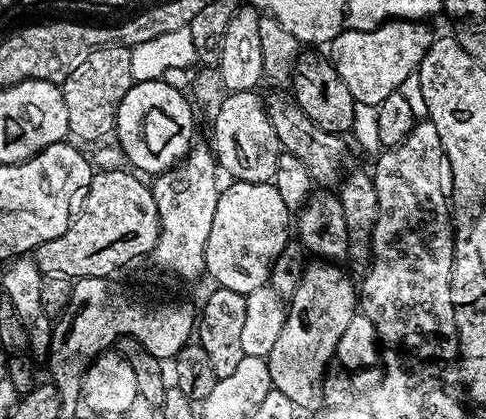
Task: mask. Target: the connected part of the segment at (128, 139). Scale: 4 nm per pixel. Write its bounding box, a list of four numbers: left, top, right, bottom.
[111,77,191,169]

